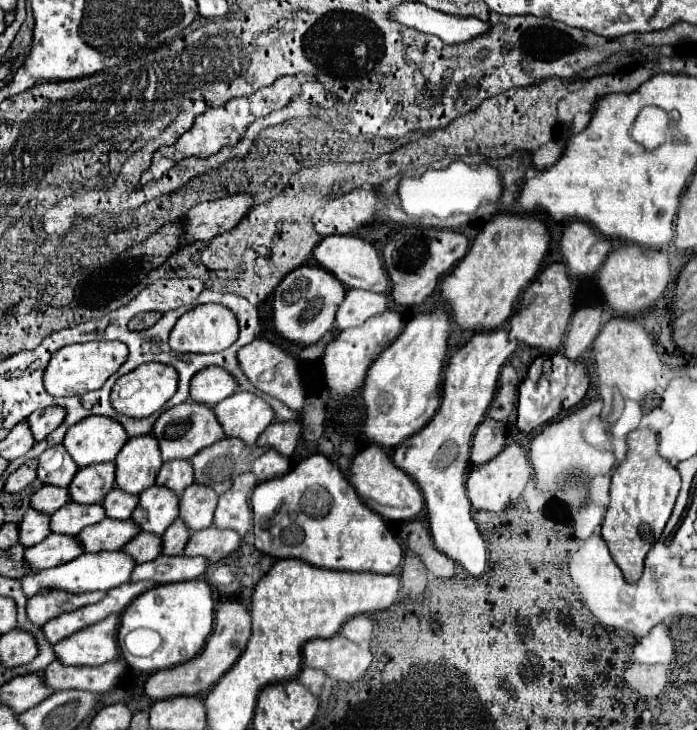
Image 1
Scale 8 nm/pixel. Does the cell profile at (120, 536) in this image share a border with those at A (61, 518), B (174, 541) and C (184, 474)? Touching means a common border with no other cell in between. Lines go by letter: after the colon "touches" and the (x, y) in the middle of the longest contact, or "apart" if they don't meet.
A: touches (91, 524)
B: apart
C: apart

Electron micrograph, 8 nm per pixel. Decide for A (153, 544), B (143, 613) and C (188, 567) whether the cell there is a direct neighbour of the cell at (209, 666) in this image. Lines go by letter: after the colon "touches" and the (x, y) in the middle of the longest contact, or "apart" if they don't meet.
A: apart
B: touches (198, 653)
C: apart

